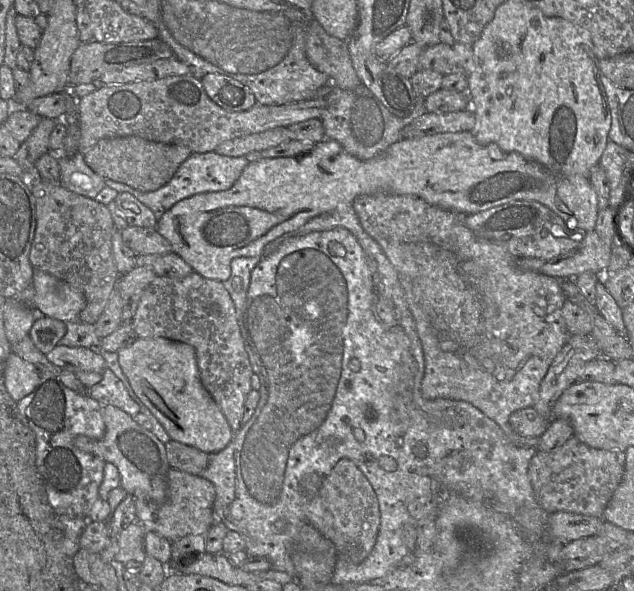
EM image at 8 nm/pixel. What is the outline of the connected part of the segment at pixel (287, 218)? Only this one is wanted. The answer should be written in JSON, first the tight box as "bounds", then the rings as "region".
{"bounds":[155,131,598,281],"region":[[[462,131],[437,133],[420,138],[401,138],[397,142],[390,145],[383,154],[368,160],[361,160],[355,156],[350,155],[337,141],[328,139],[319,141],[315,144],[314,148],[310,152],[304,155],[250,160],[250,162],[243,169],[239,178],[231,188],[224,191],[198,193],[177,202],[169,210],[164,212],[164,214],[159,219],[157,219],[157,225],[155,229],[161,236],[169,241],[173,253],[183,258],[195,272],[206,278],[214,279],[217,281],[225,281],[231,277],[231,261],[234,258],[243,256],[262,257],[267,252],[271,251],[271,249],[274,249],[286,236],[295,235],[296,231],[298,231],[309,220],[319,215],[332,212],[339,206],[352,206],[355,198],[360,195],[374,194],[413,195],[425,200],[432,205],[464,214],[477,213],[515,200],[534,200],[549,207],[552,211],[563,218],[563,220],[566,221],[568,225],[571,225],[570,227],[577,227],[586,232],[591,231],[595,228],[596,218],[598,214],[598,198],[595,190],[590,183],[589,176],[563,176],[557,174],[536,162],[526,159],[524,156],[517,152],[503,151],[495,143],[481,145],[476,141],[471,131]]]}

